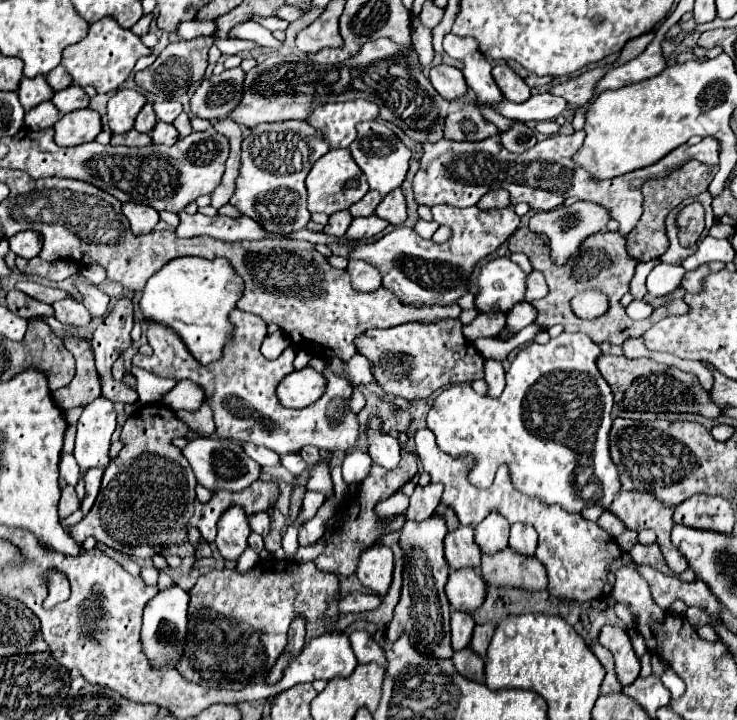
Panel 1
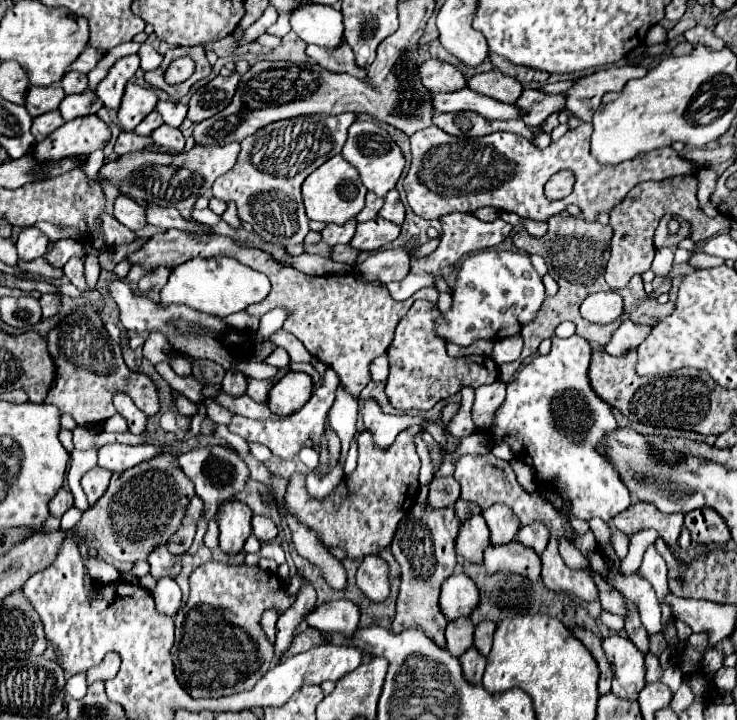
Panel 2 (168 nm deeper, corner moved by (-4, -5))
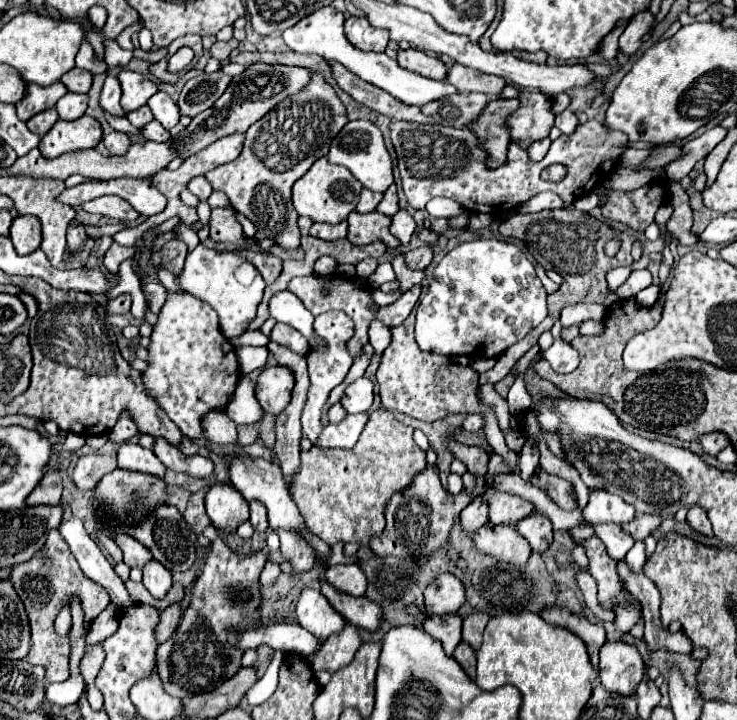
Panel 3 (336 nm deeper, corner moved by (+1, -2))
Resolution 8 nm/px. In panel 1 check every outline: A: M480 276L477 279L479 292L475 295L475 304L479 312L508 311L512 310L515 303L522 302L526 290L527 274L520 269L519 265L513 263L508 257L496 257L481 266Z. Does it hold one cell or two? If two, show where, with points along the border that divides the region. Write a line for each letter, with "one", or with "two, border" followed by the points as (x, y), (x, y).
A: one

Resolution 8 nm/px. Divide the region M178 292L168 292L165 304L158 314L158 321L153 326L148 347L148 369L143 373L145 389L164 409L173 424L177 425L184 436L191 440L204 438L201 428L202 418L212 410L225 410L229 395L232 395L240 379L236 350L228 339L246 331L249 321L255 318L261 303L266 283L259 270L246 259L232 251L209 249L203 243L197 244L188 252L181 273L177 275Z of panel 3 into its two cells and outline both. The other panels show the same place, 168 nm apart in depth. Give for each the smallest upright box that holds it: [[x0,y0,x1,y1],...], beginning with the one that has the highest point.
[[177,243,266,339],[143,290,240,440]]

